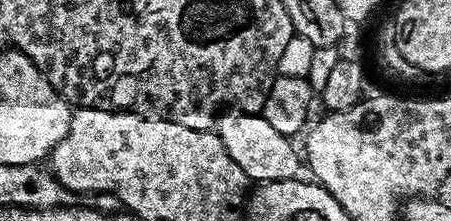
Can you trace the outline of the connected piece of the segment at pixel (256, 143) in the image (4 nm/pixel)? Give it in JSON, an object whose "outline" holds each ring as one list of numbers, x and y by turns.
{"outline":[[236,110,220,114,217,119,217,134,229,157,233,157,233,161,237,161,237,165,241,165,241,169,245,169,245,173,256,184,280,183,300,178,301,155,300,152,299,155,295,152,295,147,291,144,294,142,288,136,277,133,277,129,273,129,273,125,269,125,269,121,262,115,245,115]]}

